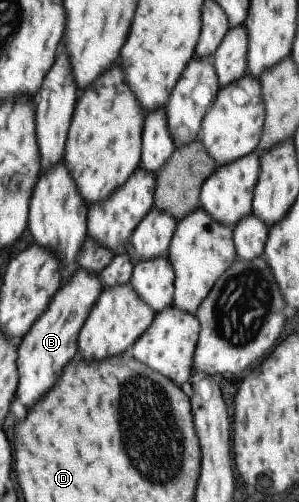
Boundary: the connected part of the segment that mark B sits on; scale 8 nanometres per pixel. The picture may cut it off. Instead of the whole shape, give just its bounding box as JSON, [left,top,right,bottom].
[16,267,102,408]

